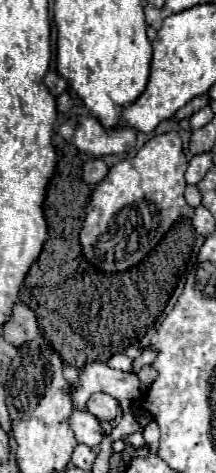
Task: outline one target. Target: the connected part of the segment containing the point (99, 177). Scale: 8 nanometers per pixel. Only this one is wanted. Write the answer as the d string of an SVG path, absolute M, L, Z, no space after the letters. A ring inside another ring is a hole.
M90 158L86 164L84 164L84 168L82 168L82 176L84 176L84 180L88 182L88 184L98 184L98 182L102 182L104 178L106 178L106 174L108 174L108 166L106 166L106 162L102 160L102 158Z

